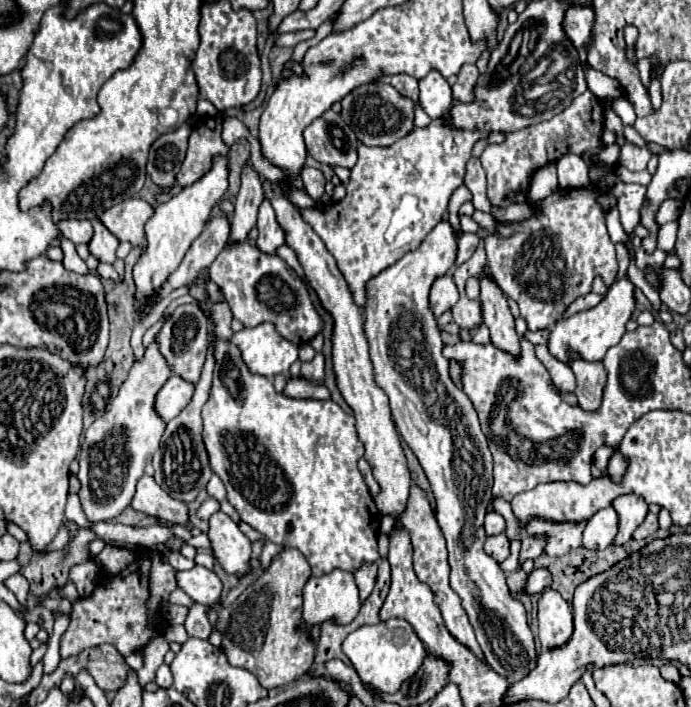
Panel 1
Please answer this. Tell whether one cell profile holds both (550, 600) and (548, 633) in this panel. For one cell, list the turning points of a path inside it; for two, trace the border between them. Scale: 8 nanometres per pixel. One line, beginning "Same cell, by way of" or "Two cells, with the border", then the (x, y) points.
Same cell, by way of (547, 617)

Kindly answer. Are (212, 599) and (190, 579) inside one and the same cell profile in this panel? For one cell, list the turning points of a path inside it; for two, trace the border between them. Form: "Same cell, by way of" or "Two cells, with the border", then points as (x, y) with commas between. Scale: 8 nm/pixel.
Same cell, by way of (206, 583)

